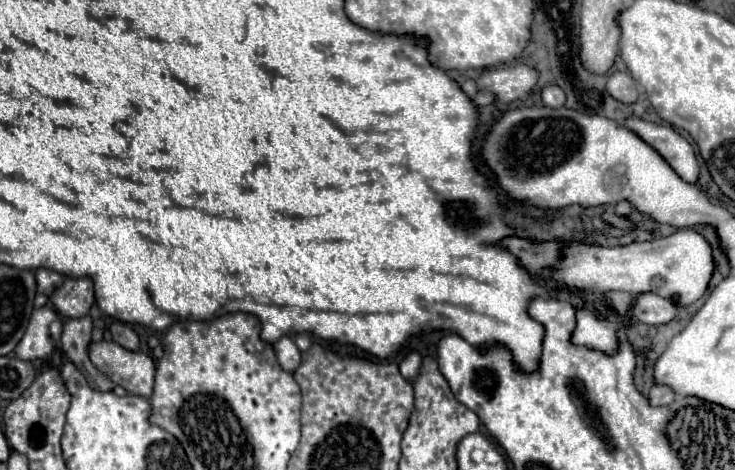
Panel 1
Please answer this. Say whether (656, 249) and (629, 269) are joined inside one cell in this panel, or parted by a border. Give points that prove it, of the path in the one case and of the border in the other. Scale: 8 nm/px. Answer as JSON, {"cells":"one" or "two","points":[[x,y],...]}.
{"cells":"one","points":[[647,264]]}

